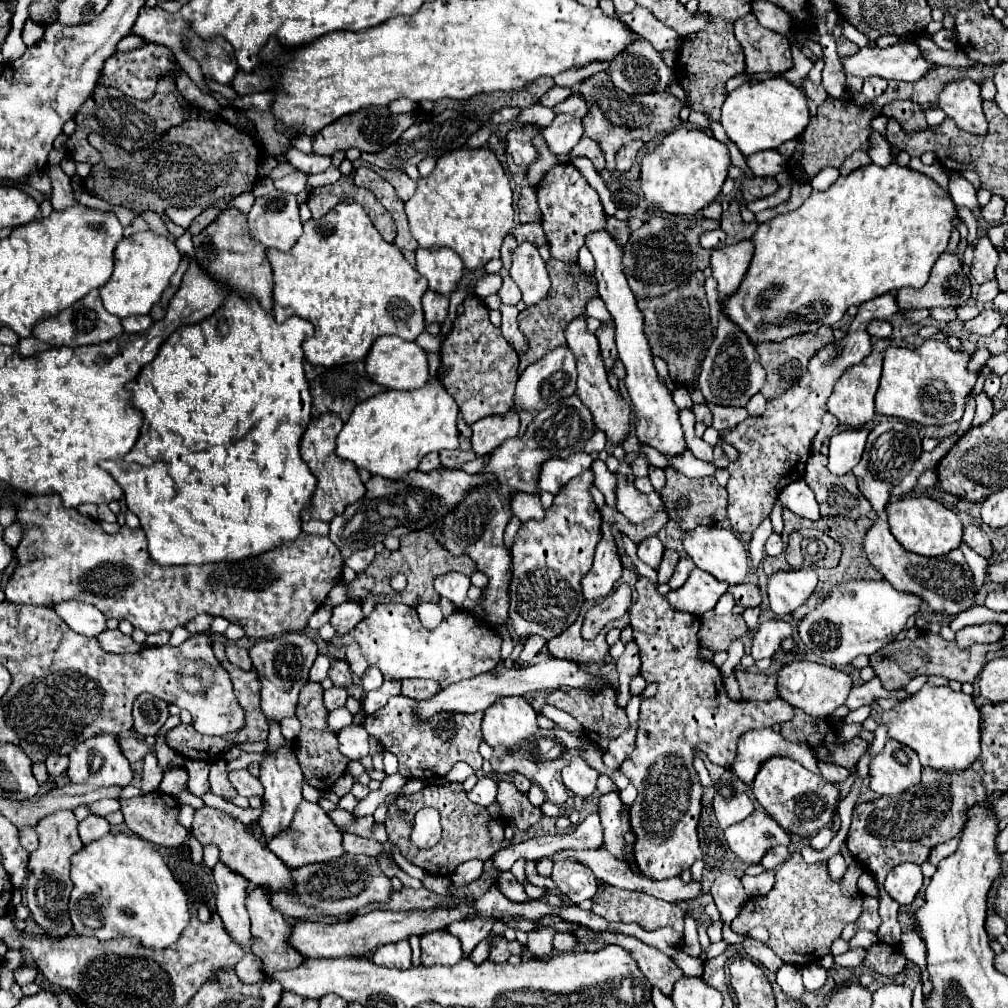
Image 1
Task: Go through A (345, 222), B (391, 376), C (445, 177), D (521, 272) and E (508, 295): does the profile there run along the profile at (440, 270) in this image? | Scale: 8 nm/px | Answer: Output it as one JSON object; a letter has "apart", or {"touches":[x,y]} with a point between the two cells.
{"A":{"touches":[422,276]},"B":"apart","C":{"touches":[448,248]},"D":"apart","E":"apart"}

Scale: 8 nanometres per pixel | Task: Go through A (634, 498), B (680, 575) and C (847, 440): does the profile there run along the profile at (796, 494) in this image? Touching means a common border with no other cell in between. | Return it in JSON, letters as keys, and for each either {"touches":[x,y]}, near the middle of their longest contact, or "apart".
{"A":"apart","B":"apart","C":"apart"}

